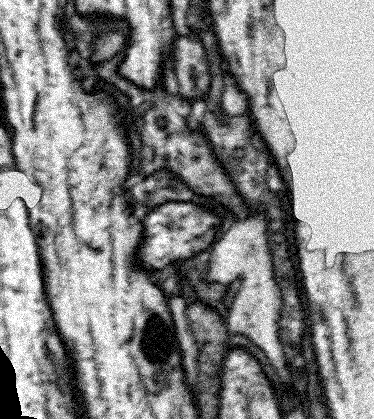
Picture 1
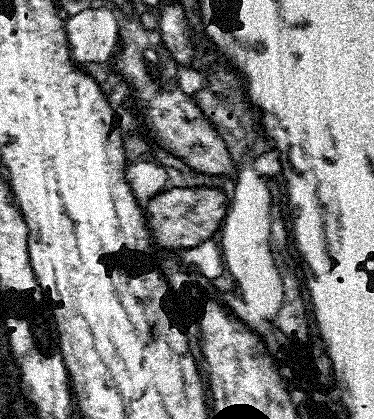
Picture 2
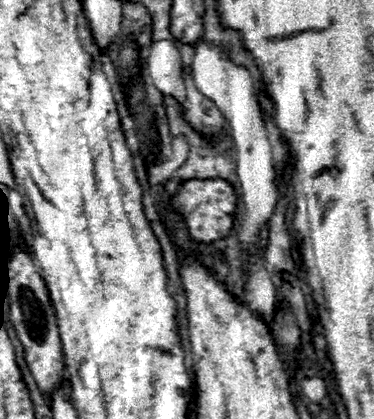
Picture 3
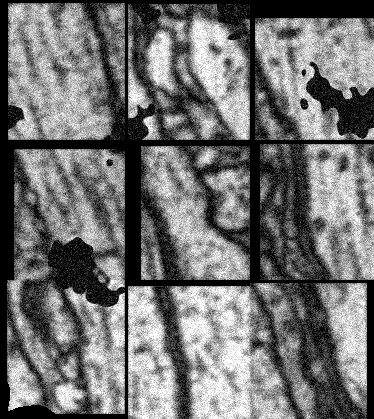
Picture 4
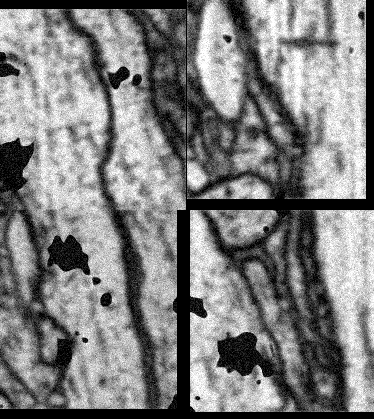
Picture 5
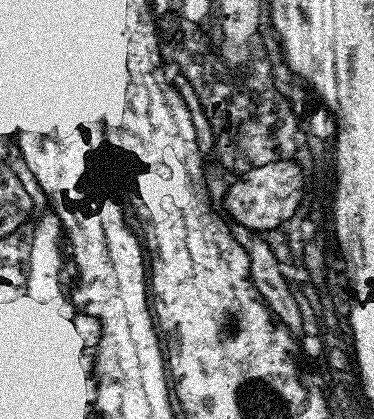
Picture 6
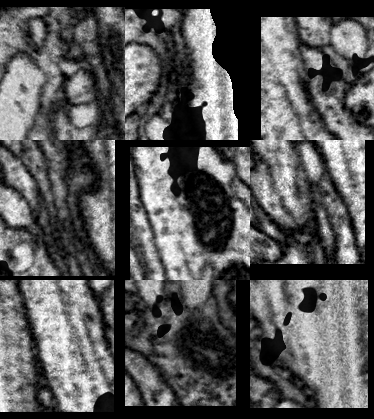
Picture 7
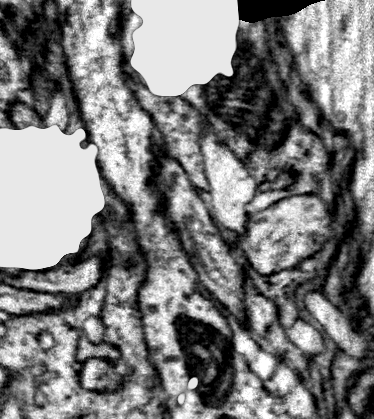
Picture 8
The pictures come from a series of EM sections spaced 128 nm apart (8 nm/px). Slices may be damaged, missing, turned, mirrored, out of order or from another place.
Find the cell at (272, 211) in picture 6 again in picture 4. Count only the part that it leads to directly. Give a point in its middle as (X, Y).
(239, 195)

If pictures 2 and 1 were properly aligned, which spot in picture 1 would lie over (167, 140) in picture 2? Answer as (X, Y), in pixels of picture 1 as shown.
(181, 146)

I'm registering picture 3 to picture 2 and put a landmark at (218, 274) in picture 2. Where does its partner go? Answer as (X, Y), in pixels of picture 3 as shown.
(215, 274)

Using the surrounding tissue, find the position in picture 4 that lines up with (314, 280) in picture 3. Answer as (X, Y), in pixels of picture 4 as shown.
(319, 266)

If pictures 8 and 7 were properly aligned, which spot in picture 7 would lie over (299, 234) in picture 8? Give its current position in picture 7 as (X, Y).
(152, 77)

